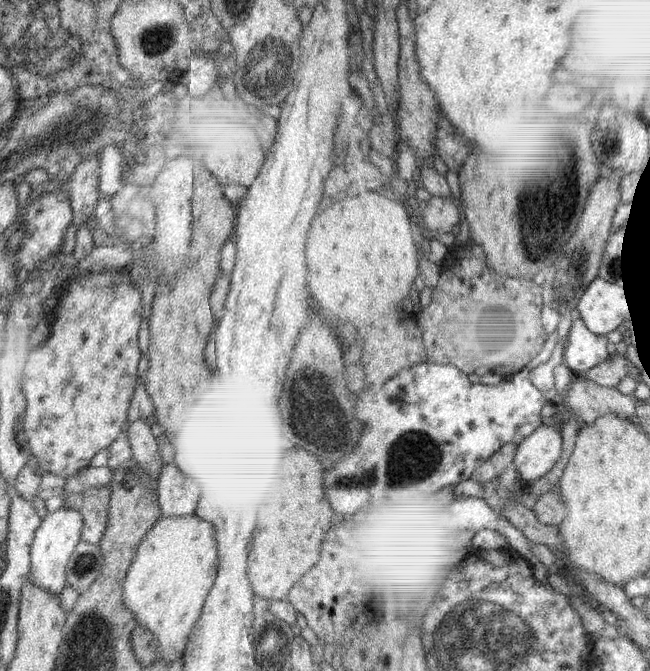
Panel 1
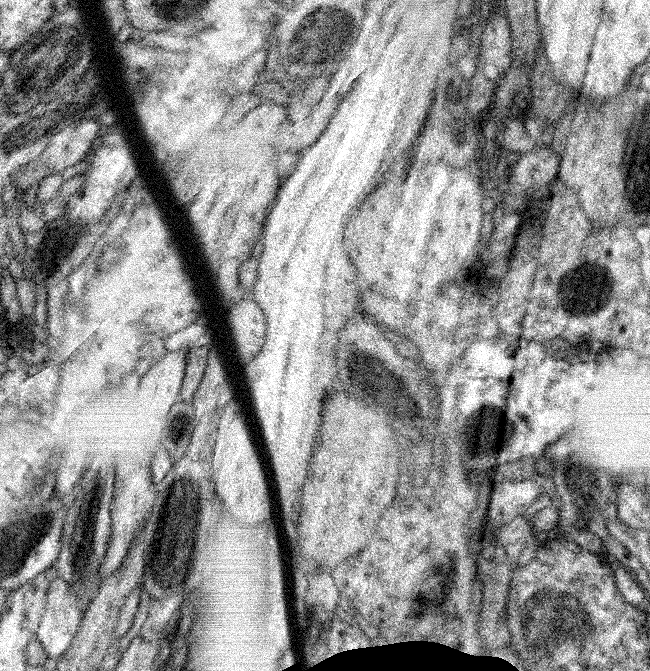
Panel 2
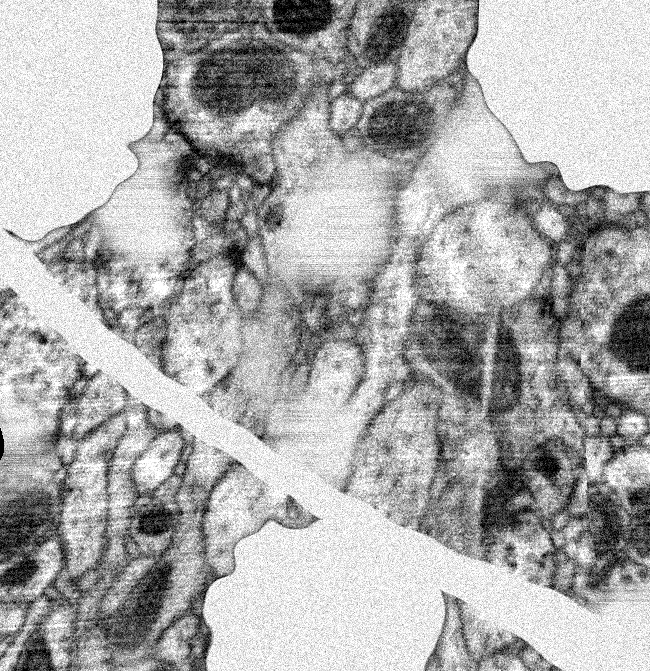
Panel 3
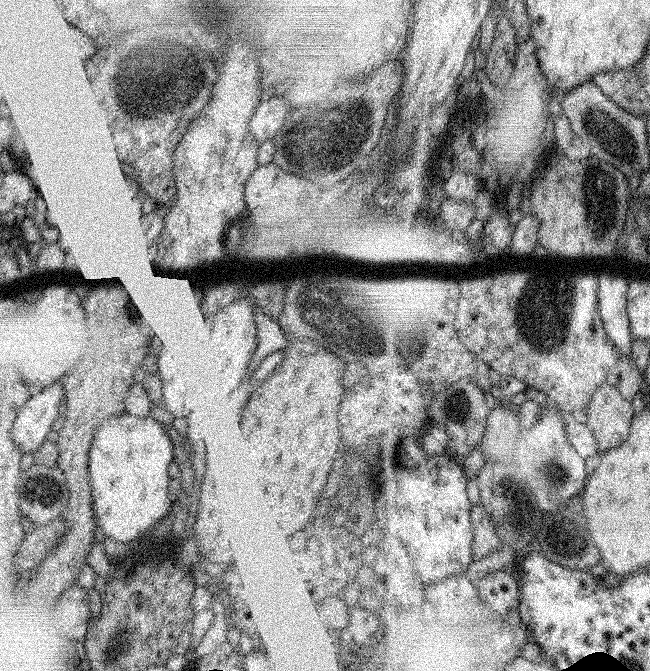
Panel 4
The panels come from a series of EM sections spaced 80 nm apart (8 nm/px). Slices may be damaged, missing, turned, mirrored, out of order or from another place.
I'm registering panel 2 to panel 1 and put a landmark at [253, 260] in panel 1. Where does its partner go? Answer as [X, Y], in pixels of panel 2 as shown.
[289, 238]

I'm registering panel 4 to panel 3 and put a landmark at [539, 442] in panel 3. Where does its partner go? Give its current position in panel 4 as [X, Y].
[449, 388]

